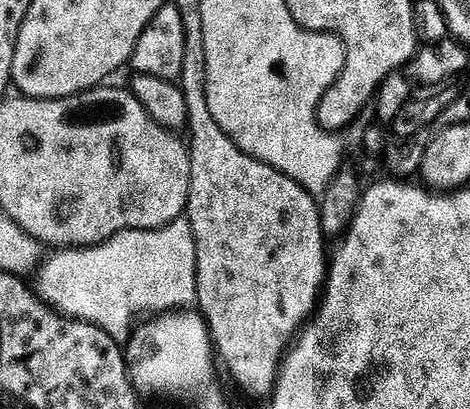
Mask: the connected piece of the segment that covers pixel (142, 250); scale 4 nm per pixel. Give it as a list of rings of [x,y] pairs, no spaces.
[[[181,220],[161,230],[123,230],[101,246],[61,249],[40,268],[39,293],[67,317],[94,324],[113,336],[126,333],[139,318],[151,319],[191,307],[196,298],[196,285],[200,282],[200,254],[196,251],[197,231],[195,234],[186,223]]]

